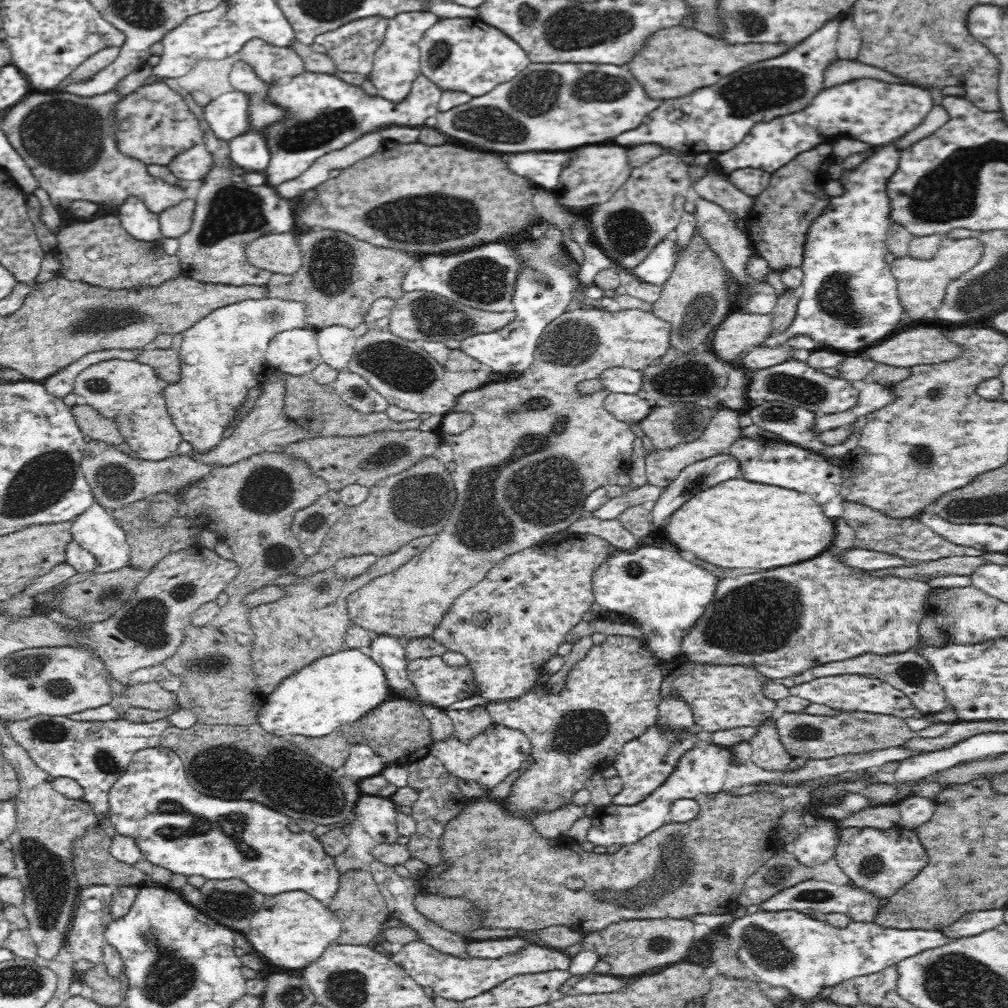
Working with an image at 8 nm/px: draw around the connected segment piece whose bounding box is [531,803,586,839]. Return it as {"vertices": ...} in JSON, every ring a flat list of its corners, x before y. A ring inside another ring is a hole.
{"vertices":[[570,803,556,811,536,816,531,820,531,824,542,836,557,839,560,836,568,836,568,830,577,820,585,816,585,810,584,806]]}

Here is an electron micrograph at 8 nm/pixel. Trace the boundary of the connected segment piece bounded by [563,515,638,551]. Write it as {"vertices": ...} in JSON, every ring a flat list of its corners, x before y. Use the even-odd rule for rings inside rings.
{"vertices":[[585,515,566,528,563,533,572,534,593,534,608,541,614,549,632,551,638,548,636,538,616,518,612,520,600,520,599,518]]}

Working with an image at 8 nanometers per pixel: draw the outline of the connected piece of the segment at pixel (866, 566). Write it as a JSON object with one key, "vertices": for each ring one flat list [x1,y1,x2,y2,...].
{"vertices":[[856,547,854,549,846,550,846,552,840,552,840,560,844,565,865,571,918,564,918,561,915,560,909,561,908,559,897,557,896,555,858,549]]}

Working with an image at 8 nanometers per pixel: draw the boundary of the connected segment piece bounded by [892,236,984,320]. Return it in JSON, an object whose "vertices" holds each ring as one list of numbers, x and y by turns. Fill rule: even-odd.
{"vertices":[[948,236,943,237,940,248,932,260,916,260,907,254,892,262,892,273,897,280,899,299,906,312,907,320,924,318,926,314,933,316,945,297,946,285,976,266,976,262,984,250,984,245,980,246,981,241,978,238,962,238,964,246,978,246,978,248,974,248,974,250,962,248,958,252,958,240,952,240]]}

